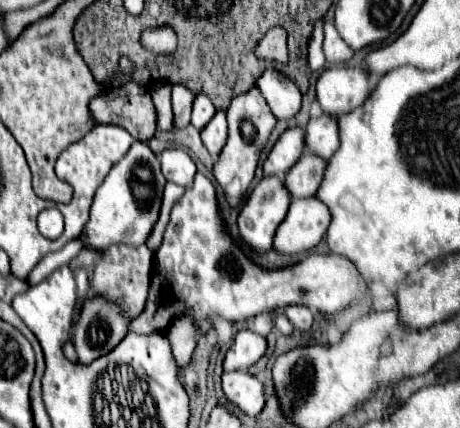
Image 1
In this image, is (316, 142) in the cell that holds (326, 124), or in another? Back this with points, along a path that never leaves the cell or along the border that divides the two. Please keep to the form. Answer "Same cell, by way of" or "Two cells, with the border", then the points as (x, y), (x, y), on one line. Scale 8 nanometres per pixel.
Same cell, by way of (314, 140)

